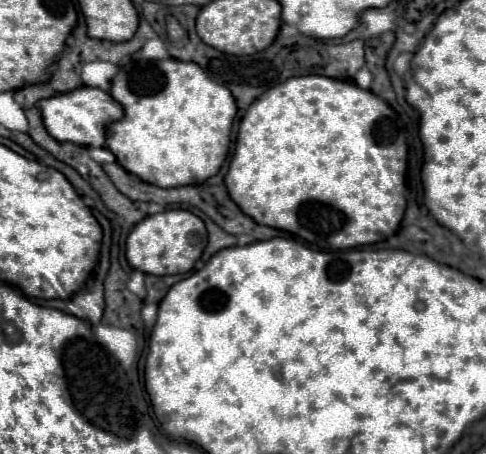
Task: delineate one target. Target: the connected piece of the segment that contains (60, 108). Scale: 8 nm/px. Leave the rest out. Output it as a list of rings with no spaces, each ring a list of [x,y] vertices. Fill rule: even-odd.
[[[81,86],[69,94],[53,96],[39,102],[43,124],[51,136],[59,142],[75,142],[81,146],[105,146],[105,130],[111,122],[117,122],[123,118],[123,108],[117,100],[111,98],[109,92],[103,92],[101,88],[89,88]]]

